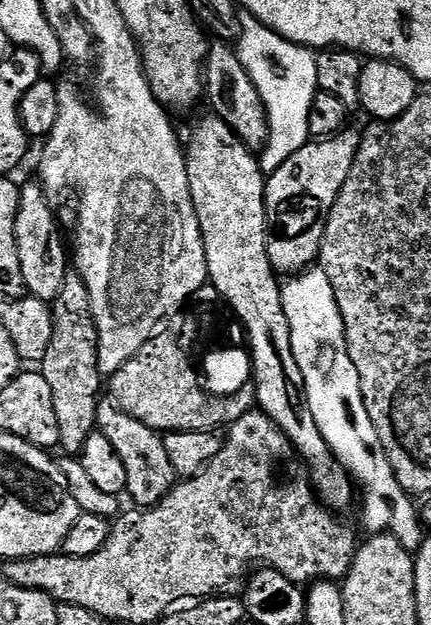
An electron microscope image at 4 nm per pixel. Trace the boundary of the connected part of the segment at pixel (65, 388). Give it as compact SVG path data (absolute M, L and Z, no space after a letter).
M76 272L66 273L63 288L59 288L59 296L53 298L51 309L53 311L51 348L47 348L47 356L43 356L43 360L39 363L39 372L47 380L51 388L51 397L55 399L55 416L59 420L61 437L60 449L65 450L66 455L77 456L80 455L87 436L94 433L97 425L97 404L103 394L103 376L97 371L97 325L93 319L91 296L87 292L87 284L83 284L83 280Z

